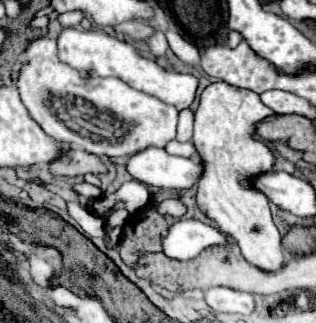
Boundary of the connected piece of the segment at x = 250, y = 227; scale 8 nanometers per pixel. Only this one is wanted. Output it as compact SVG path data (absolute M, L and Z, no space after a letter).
M224 81L210 83L200 93L194 113L194 145L204 161L204 173L198 181L198 207L238 243L248 263L264 271L278 271L284 265L282 235L272 221L270 203L260 191L250 187L250 177L270 171L274 165L270 147L252 139L254 123L272 113L274 111L260 101L258 93L232 87Z

